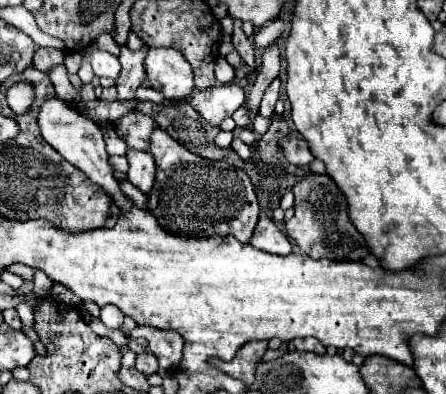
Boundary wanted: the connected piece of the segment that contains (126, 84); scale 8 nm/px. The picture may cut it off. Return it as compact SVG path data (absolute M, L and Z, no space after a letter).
M143 45L139 51L131 51L129 47L121 47L121 75L117 79L117 93L119 93L119 101L125 99L133 99L135 91L141 87L141 83L145 81L145 55L147 55L149 47Z

